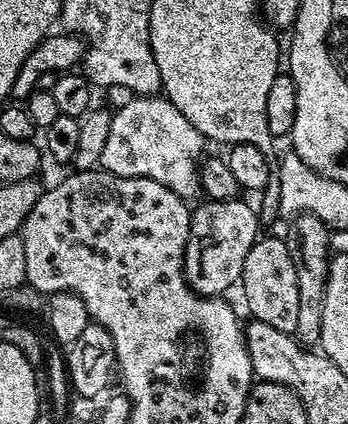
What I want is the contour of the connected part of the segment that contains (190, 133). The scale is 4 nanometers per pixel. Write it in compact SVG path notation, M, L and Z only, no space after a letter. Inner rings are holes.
M151 95L148 97L131 96L117 110L113 110L108 127L108 139L104 146L104 155L100 162L101 168L112 175L121 177L147 177L156 179L156 183L164 183L168 191L180 195L184 199L199 196L200 193L200 156L198 152L204 146L204 138L180 111L165 96Z

